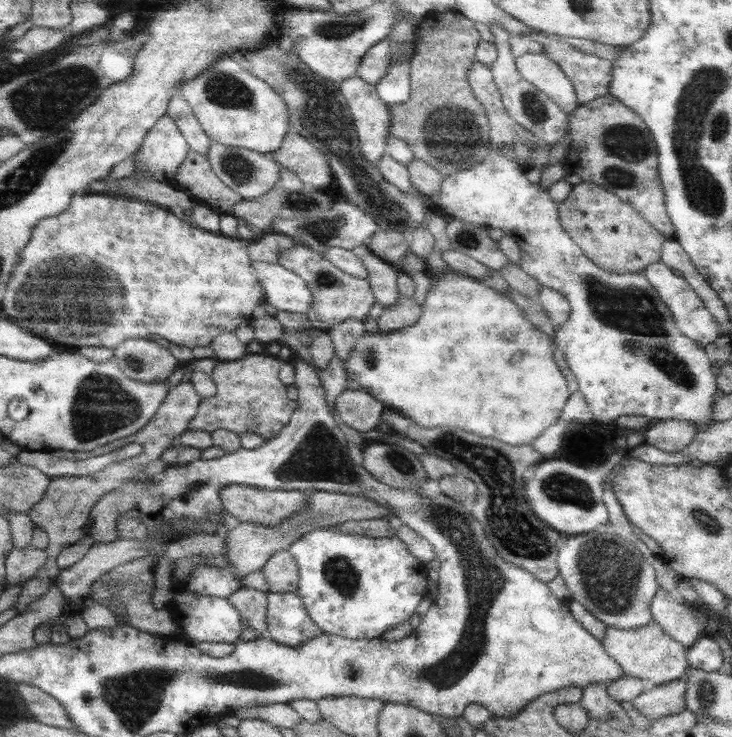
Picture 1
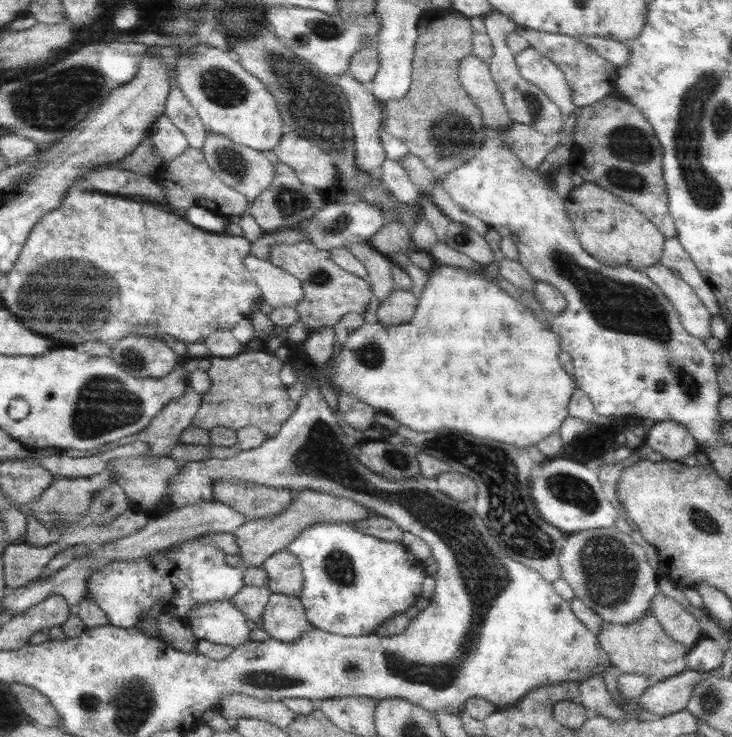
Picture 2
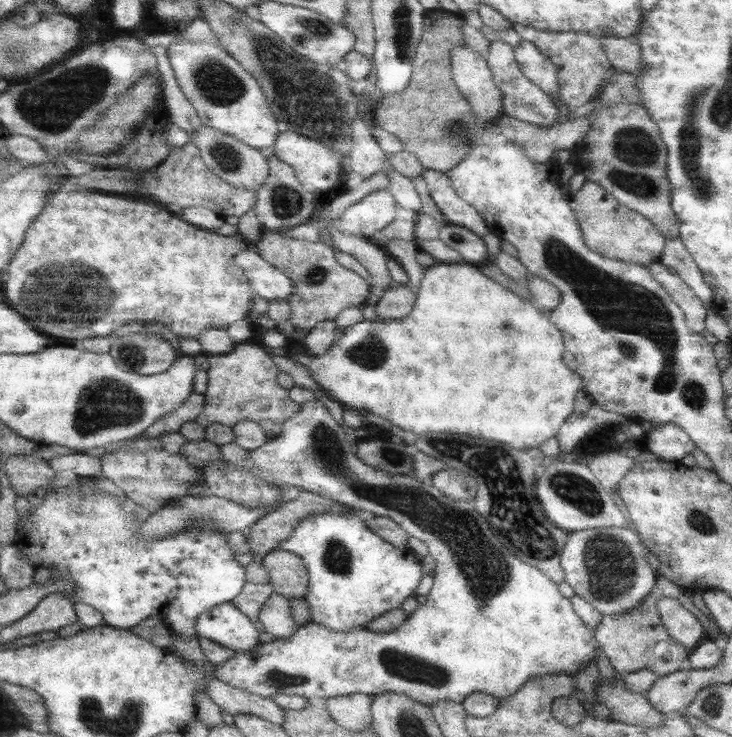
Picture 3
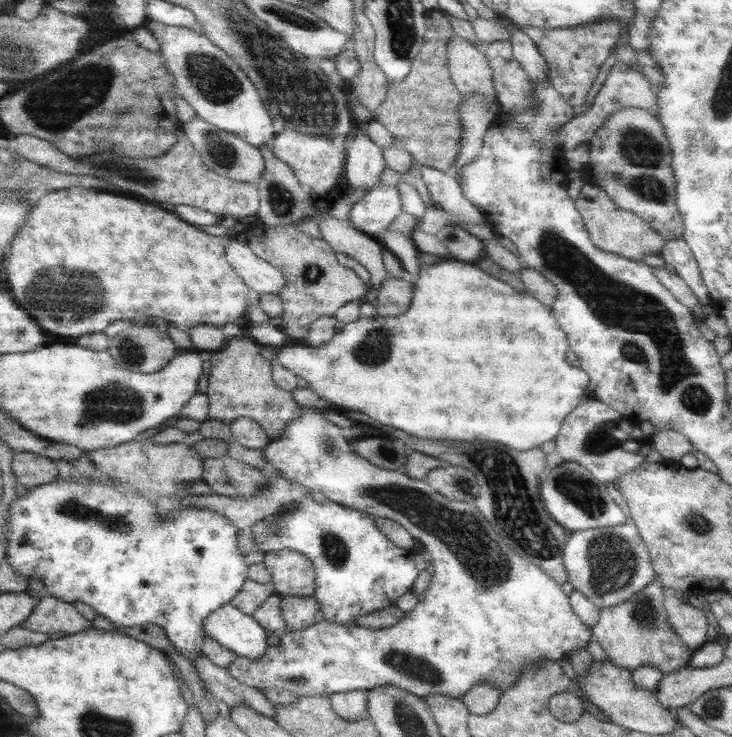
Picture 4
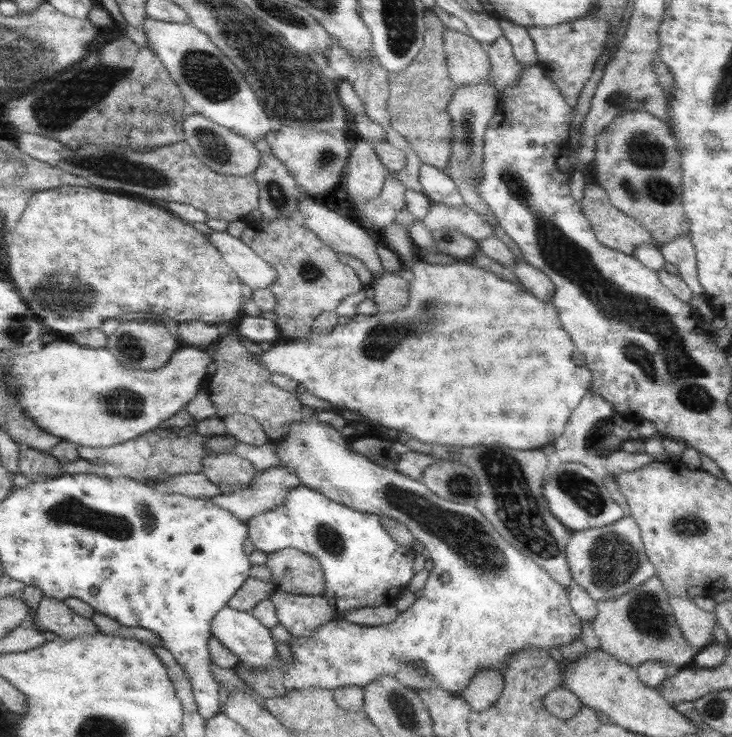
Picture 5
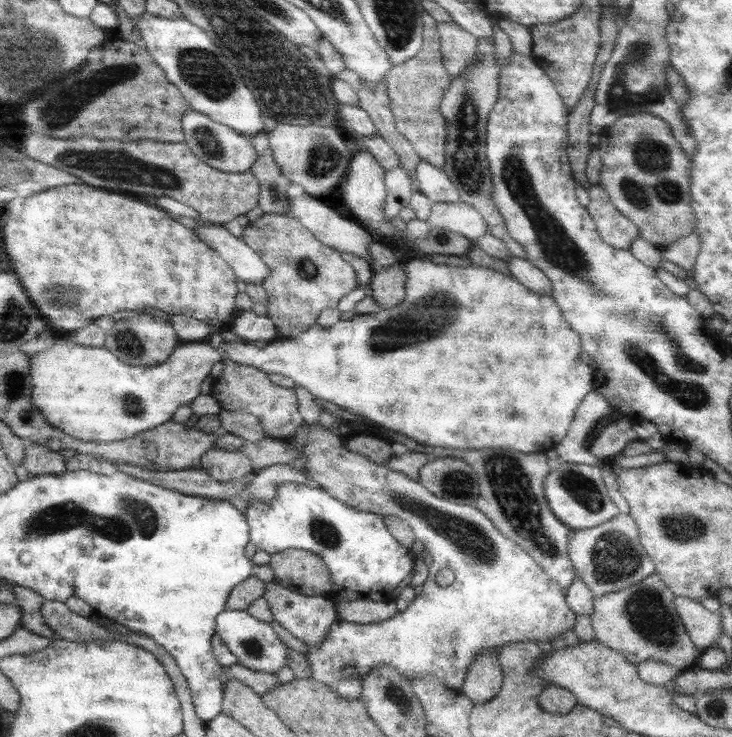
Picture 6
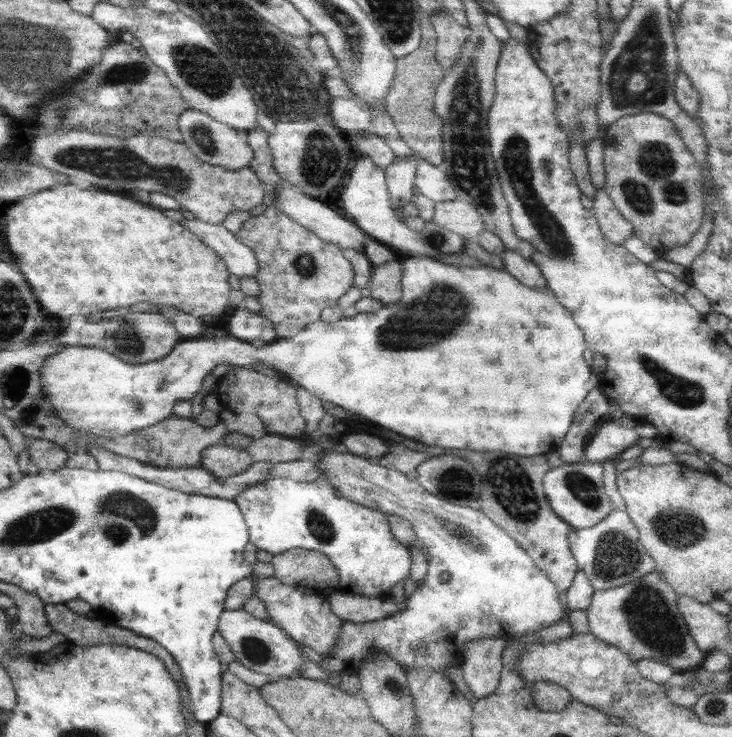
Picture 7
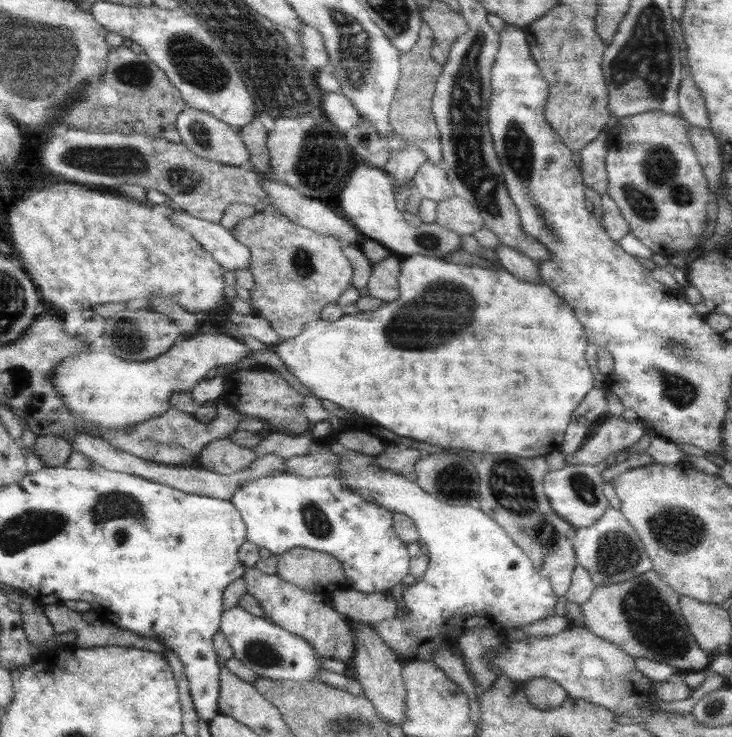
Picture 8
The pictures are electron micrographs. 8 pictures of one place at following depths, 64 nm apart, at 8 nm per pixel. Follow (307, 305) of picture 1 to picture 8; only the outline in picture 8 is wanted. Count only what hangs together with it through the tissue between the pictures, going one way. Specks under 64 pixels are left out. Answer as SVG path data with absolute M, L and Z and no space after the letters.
M174 207L170 214L170 223L180 229L186 229L200 244L201 248L212 253L216 262L224 270L237 271L251 267L251 252L238 242L230 230L220 224L195 218L185 211Z

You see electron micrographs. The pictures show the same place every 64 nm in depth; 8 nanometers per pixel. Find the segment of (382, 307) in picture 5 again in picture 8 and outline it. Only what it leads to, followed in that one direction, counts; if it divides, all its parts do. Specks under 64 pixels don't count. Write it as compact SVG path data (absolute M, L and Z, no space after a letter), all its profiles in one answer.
M391 255L380 262L371 263L371 275L366 290L370 297L382 302L396 300L400 296L398 275L401 257Z

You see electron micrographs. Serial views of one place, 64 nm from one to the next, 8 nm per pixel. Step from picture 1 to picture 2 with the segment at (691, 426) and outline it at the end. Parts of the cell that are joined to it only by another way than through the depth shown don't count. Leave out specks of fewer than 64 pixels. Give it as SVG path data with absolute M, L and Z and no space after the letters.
M673 421L655 423L646 431L644 443L668 461L681 461L697 448L694 436Z

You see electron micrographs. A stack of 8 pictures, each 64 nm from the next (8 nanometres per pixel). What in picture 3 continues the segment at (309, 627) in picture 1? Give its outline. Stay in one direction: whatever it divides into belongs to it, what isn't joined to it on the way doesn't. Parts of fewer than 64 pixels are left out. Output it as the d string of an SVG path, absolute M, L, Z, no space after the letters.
M274 592L261 606L256 623L276 639L290 638L296 630L304 626L302 623L296 623L292 618L289 599Z

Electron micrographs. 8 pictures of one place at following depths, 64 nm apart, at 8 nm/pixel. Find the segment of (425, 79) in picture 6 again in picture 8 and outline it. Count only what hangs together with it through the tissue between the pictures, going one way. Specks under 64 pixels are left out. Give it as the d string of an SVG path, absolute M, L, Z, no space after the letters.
M423 22L416 49L399 55L401 77L391 104L389 121L393 130L402 137L408 146L418 147L418 150L428 158L428 161L435 165L441 165L443 162L441 136L432 112L432 103L435 86L443 65L434 60L429 53L432 41L432 29Z

